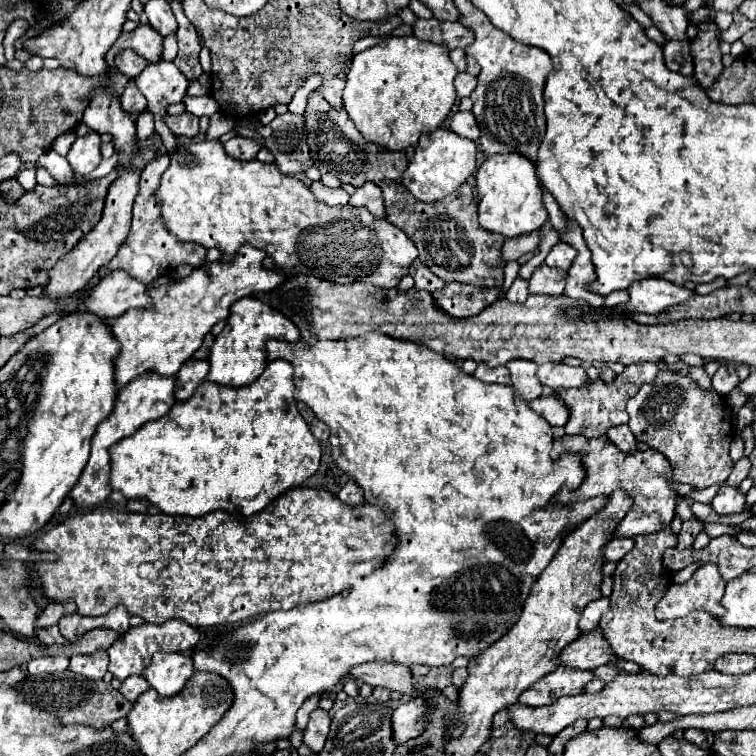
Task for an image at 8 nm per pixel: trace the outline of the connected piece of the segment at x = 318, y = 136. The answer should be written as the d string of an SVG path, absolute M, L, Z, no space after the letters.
M312 92L308 98L308 106L304 112L306 126L308 126L308 138L312 146L312 158L316 162L316 168L322 174L336 174L344 184L362 186L364 182L382 184L384 180L402 182L402 176L408 168L406 154L384 154L384 150L376 150L370 142L364 142L364 136L356 130L354 122L344 110L334 110L322 94Z

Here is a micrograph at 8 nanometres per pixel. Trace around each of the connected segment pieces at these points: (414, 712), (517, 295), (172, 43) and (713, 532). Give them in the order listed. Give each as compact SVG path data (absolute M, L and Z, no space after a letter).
M422 698L400 704L392 714L392 740L404 744L410 738L416 738L426 724L426 704Z
M516 278L514 284L510 286L510 290L506 292L506 298L508 298L510 302L526 302L528 294L530 294L530 292L528 292L528 282L522 280L522 278Z
M176 34L169 35L164 39L162 59L165 61L172 61L177 56L178 43Z
M712 522L712 524L704 524L704 530L710 538L714 536L720 536L720 534L734 534L734 530L730 526L724 526L724 524L718 524L718 522Z

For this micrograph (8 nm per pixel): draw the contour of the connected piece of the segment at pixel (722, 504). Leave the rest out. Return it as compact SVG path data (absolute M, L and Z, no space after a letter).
M722 486L718 494L712 500L712 510L716 514L728 516L728 514L738 514L746 508L744 494L736 486Z

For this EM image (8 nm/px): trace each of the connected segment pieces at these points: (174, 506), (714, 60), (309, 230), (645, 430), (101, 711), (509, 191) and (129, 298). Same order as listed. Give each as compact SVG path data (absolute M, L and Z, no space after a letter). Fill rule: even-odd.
M272 360L272 362L268 362L268 366L266 366L266 370L260 374L260 378L258 378L256 382L248 384L248 386L232 388L232 386L222 386L222 384L216 384L216 382L202 382L202 384L198 386L196 394L194 394L192 398L184 400L184 402L176 402L176 404L172 406L172 410L170 410L170 414L168 414L168 416L164 416L164 418L160 418L160 420L154 420L154 422L148 422L148 424L144 424L140 430L136 430L136 434L132 434L132 436L128 436L128 438L124 438L124 440L116 442L116 444L110 448L110 488L112 488L112 490L122 492L126 498L146 498L150 504L158 506L164 514L172 514L172 516L176 516L176 514L180 514L180 516L204 516L204 514L208 514L208 512L212 512L212 510L228 510L228 512L240 512L240 510L244 510L244 514L252 516L252 514L256 514L256 512L264 510L264 508L266 508L266 506L268 506L268 504L270 504L276 496L280 496L284 490L294 488L294 486L300 486L306 478L310 478L310 476L318 470L318 466L320 466L320 444L318 444L318 440L312 436L312 432L310 432L310 428L308 428L306 420L302 418L302 414L300 414L300 412L298 412L298 408L296 408L296 398L294 398L294 382L292 382L292 366L290 366L286 360Z
M698 24L700 32L692 40L692 56L694 56L694 78L708 90L722 74L722 52L718 48L718 26L716 24Z
M220 140L180 144L168 158L170 166L162 174L160 188L156 190L164 226L182 242L220 248L224 252L222 260L228 260L242 244L250 244L264 250L268 256L276 256L276 266L284 268L286 276L302 272L336 284L370 282L376 288L396 288L400 278L408 274L410 264L418 258L412 240L386 218L374 218L368 210L350 204L328 206L316 202L314 194L298 178L282 174L274 164L262 164L258 160L240 162L226 154Z
M664 372L652 384L644 384L626 406L630 414L630 430L638 442L662 452L670 466L672 478L696 486L698 490L724 482L734 466L730 458L732 416L726 402L714 390L702 390L686 374ZM670 416L668 422L664 422ZM730 426L730 428L728 428Z
M70 670L60 674L28 674L22 682L14 686L16 692L24 696L28 704L32 704L38 710L44 710L60 720L60 724L84 724L92 726L96 730L104 730L114 720L120 720L128 714L132 708L132 702L126 700L120 690L114 690L104 680L100 682L88 682L86 678L80 678L78 674L72 674Z
M492 154L476 172L480 226L508 238L542 228L548 218L542 196L544 186L536 176L536 166L522 154Z
M116 270L108 274L108 278L102 278L92 290L92 298L88 298L86 308L100 318L116 318L124 314L130 308L146 308L152 306L152 298L148 296L148 288L124 274L122 270Z

